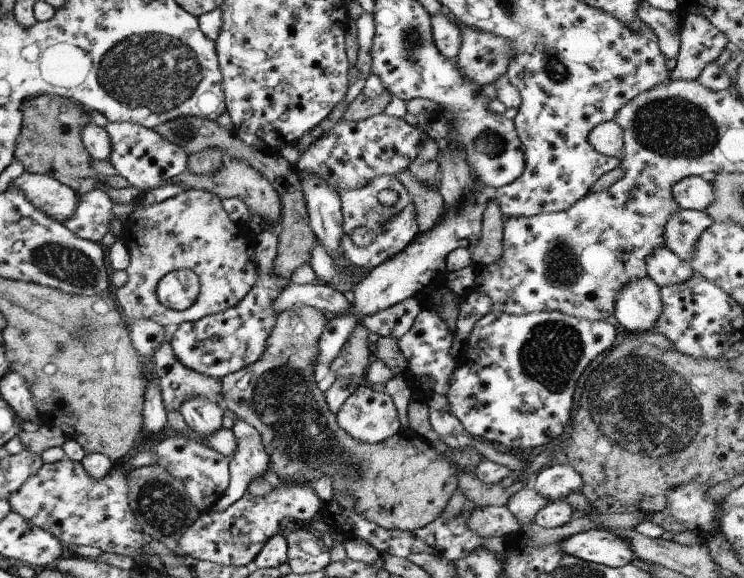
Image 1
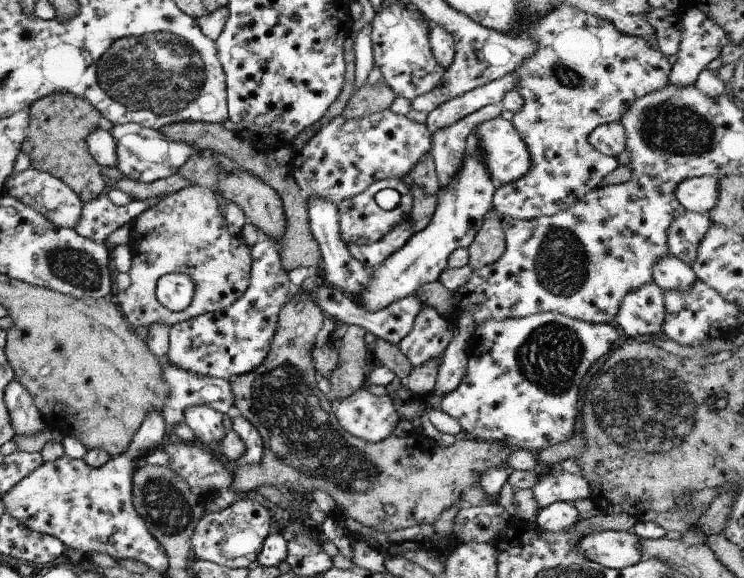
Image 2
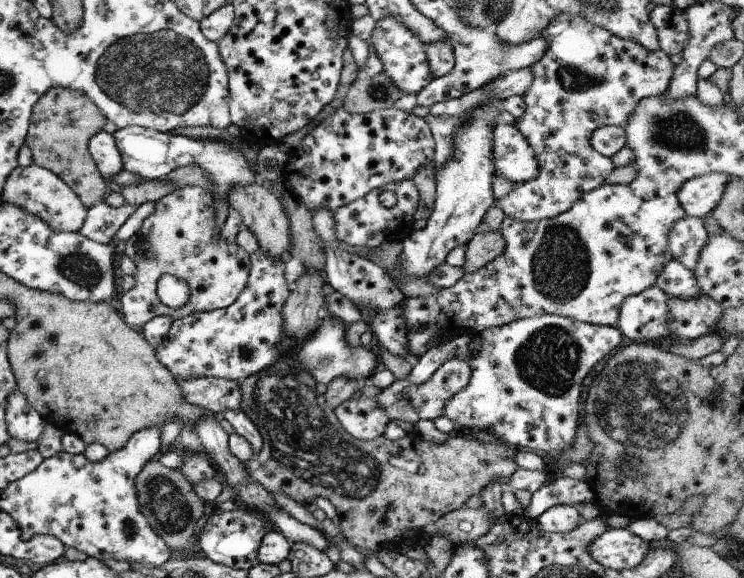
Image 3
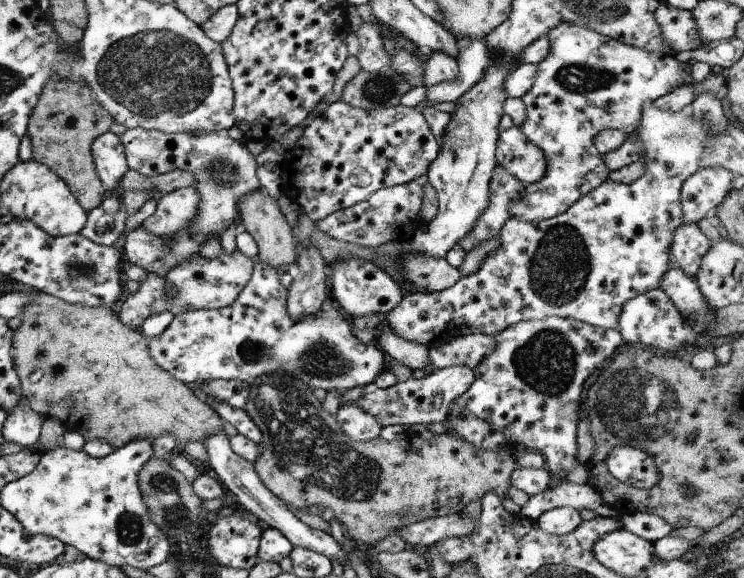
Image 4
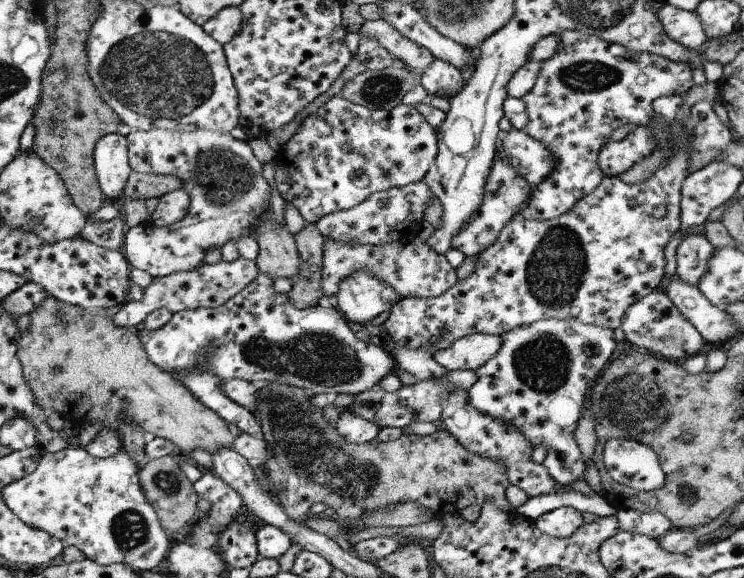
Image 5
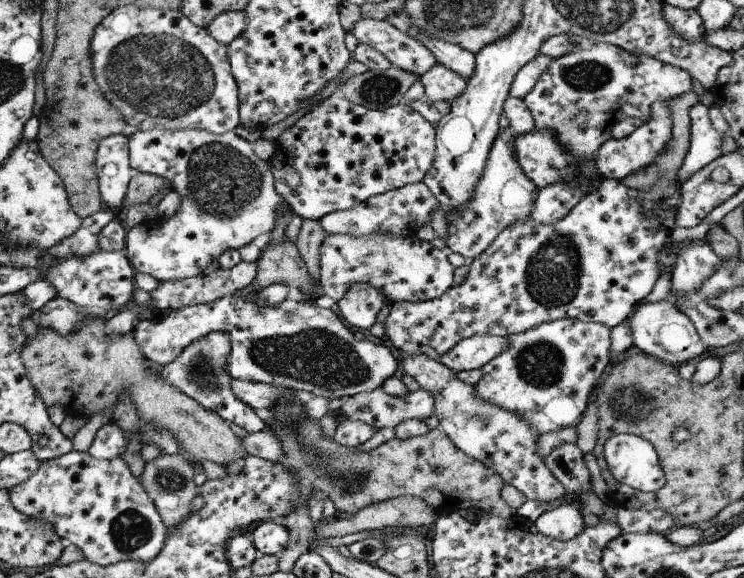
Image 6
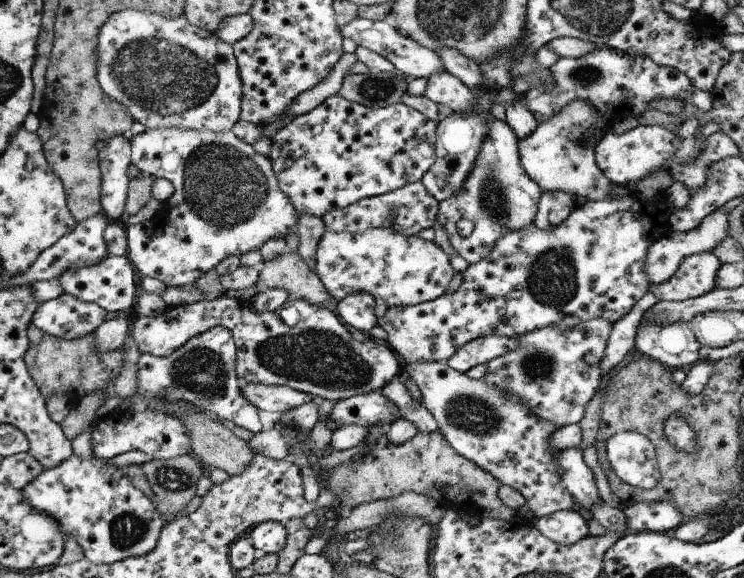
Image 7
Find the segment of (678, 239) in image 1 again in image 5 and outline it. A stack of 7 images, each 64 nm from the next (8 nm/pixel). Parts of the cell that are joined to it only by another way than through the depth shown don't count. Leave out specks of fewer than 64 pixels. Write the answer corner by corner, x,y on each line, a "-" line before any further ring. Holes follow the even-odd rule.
688,235
675,250
674,274
682,283
697,286
702,274
705,274
707,261
714,248
704,236

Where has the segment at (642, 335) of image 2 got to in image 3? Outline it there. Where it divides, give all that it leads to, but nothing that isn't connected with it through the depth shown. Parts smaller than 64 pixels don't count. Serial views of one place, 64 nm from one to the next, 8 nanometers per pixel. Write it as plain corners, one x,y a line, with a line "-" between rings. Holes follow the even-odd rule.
656,286
625,298
620,304
616,327
624,342
672,343
668,296

